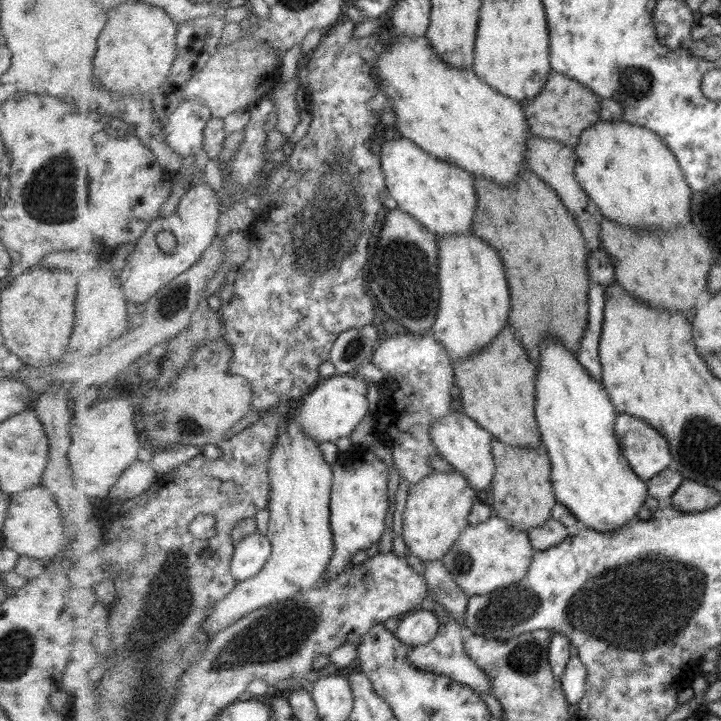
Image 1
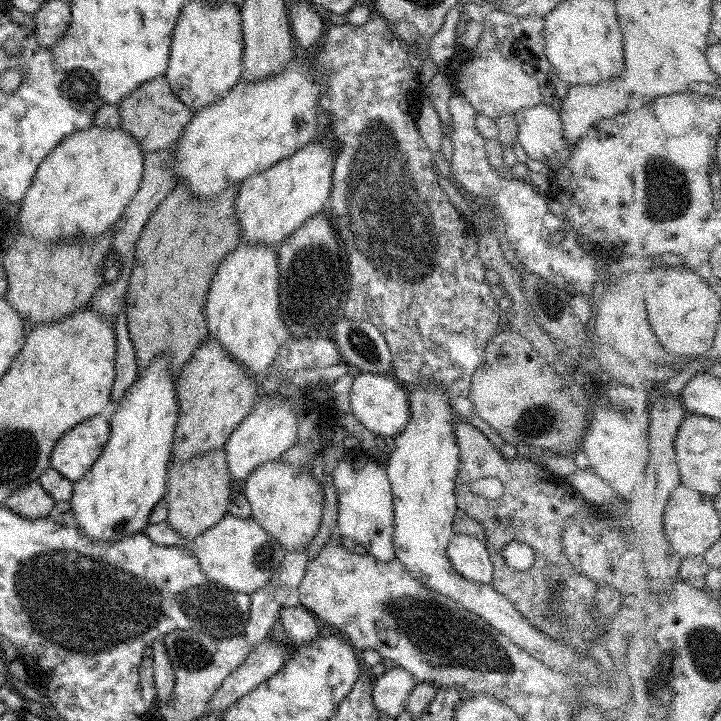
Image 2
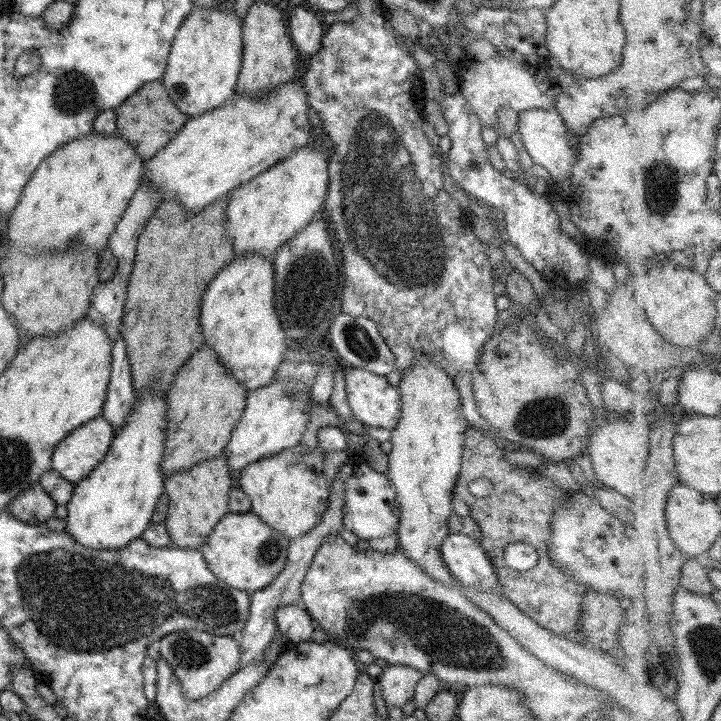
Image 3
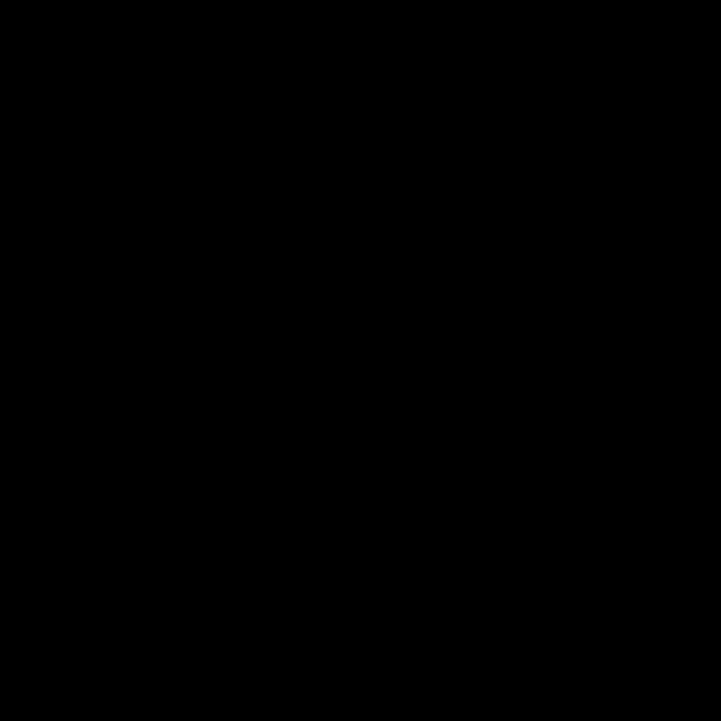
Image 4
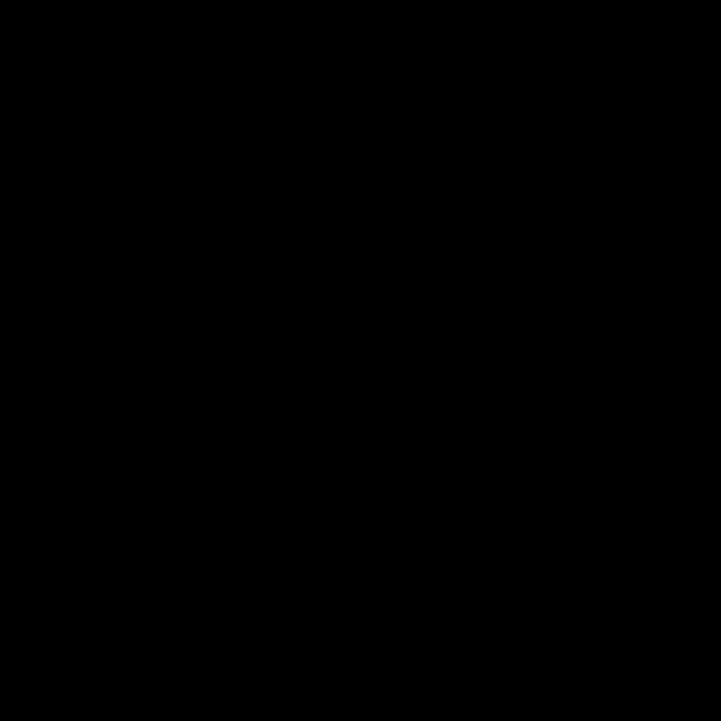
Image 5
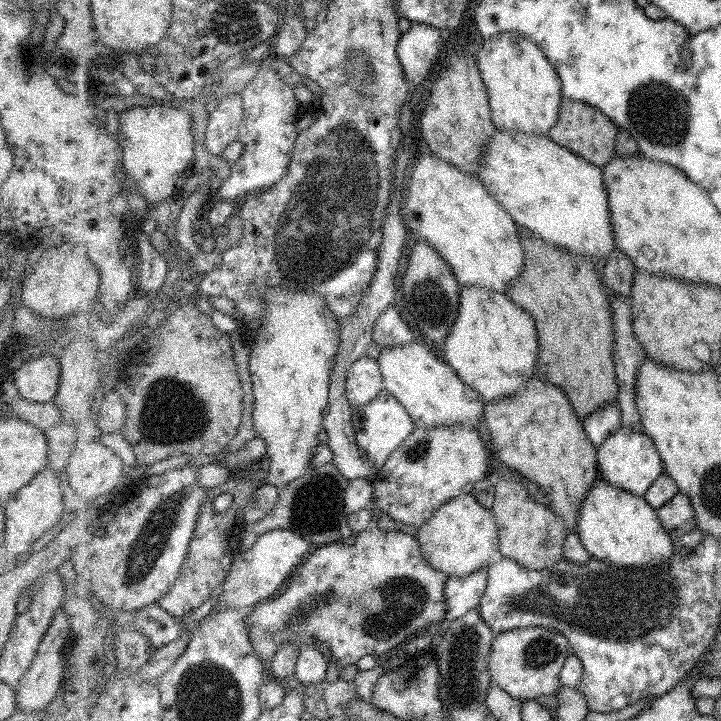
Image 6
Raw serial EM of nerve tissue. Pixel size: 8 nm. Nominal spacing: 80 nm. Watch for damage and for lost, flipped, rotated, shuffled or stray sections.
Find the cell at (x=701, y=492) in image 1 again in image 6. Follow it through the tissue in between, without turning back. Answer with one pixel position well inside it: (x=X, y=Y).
(x=677, y=517)

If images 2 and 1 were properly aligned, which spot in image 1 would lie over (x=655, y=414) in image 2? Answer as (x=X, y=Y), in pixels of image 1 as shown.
(x=65, y=414)

